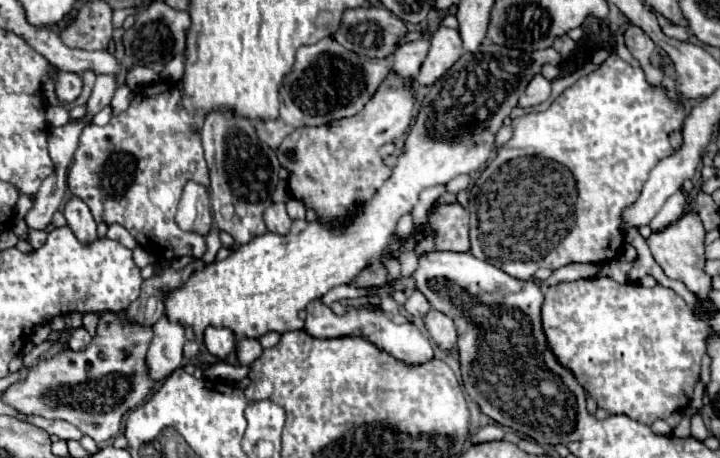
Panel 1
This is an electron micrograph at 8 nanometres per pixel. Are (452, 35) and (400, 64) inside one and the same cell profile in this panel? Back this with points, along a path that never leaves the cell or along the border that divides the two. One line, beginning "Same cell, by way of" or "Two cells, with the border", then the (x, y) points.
Two cells, with the border (413, 80), (415, 79), (415, 76), (417, 76), (418, 71), (421, 69), (421, 64), (425, 61), (425, 58), (427, 57), (433, 30)

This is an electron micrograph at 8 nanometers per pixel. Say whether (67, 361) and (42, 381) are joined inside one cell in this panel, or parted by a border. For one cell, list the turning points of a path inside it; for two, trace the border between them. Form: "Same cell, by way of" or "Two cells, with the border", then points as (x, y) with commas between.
Same cell, by way of (50, 368)

